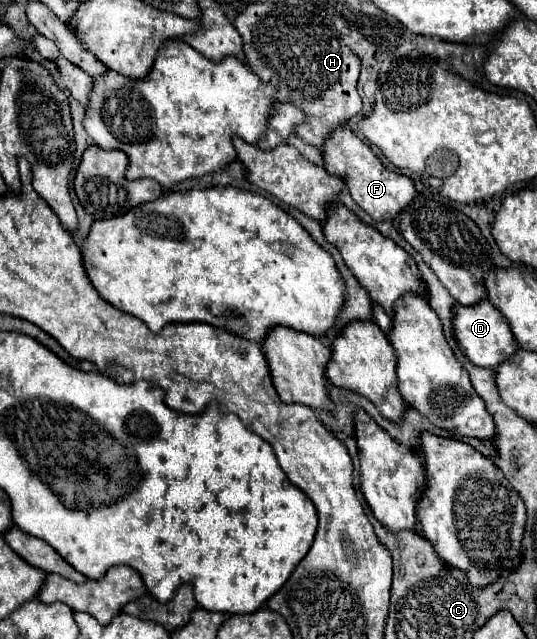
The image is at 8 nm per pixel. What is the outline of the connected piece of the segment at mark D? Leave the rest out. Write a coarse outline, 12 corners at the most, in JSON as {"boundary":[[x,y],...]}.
{"boundary":[[488,300],[454,306],[466,358],[498,368],[518,350],[510,324]]}

